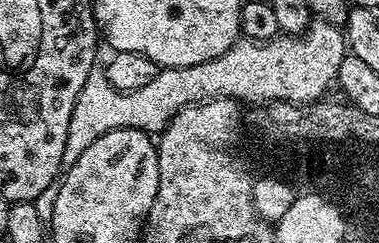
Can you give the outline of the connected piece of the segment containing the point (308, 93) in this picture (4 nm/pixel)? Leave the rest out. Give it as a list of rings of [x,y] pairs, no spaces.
[[[313,19],[301,36],[279,36],[270,41],[240,40],[219,58],[190,67],[161,69],[148,86],[123,93],[108,82],[103,71],[92,72],[73,104],[68,137],[61,159],[63,171],[76,164],[88,146],[114,129],[140,129],[147,134],[162,131],[182,108],[208,100],[270,100],[305,105],[319,101],[338,77],[340,62],[348,54],[345,33],[339,25]]]

